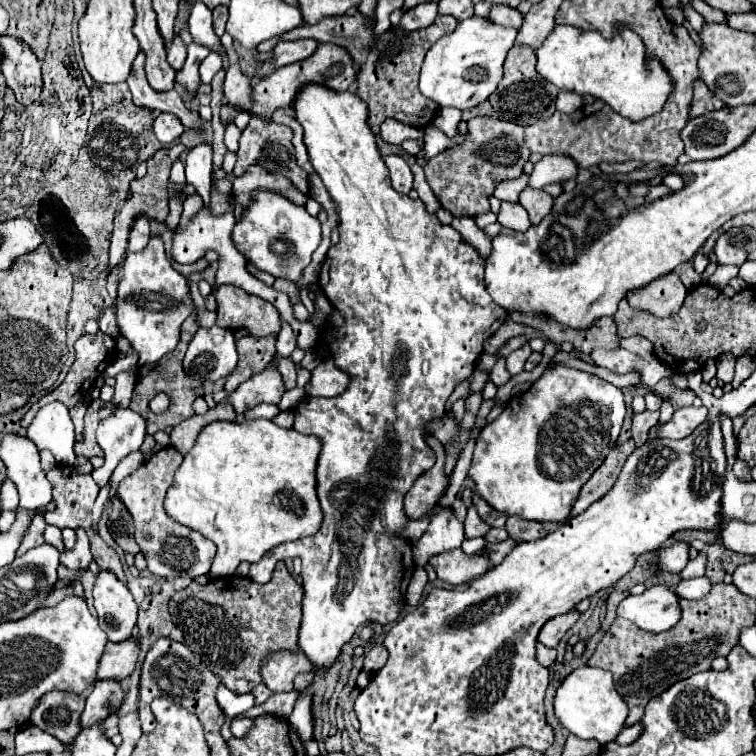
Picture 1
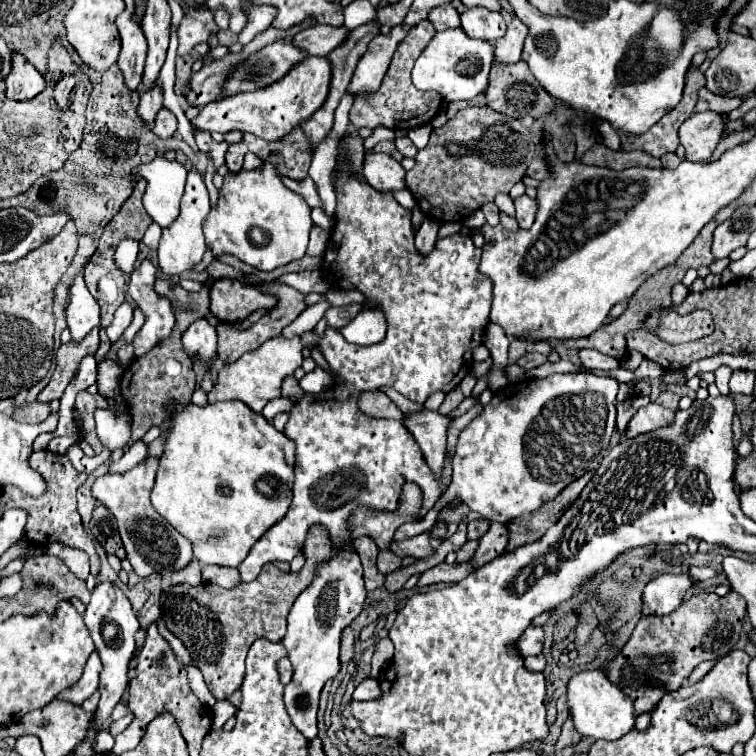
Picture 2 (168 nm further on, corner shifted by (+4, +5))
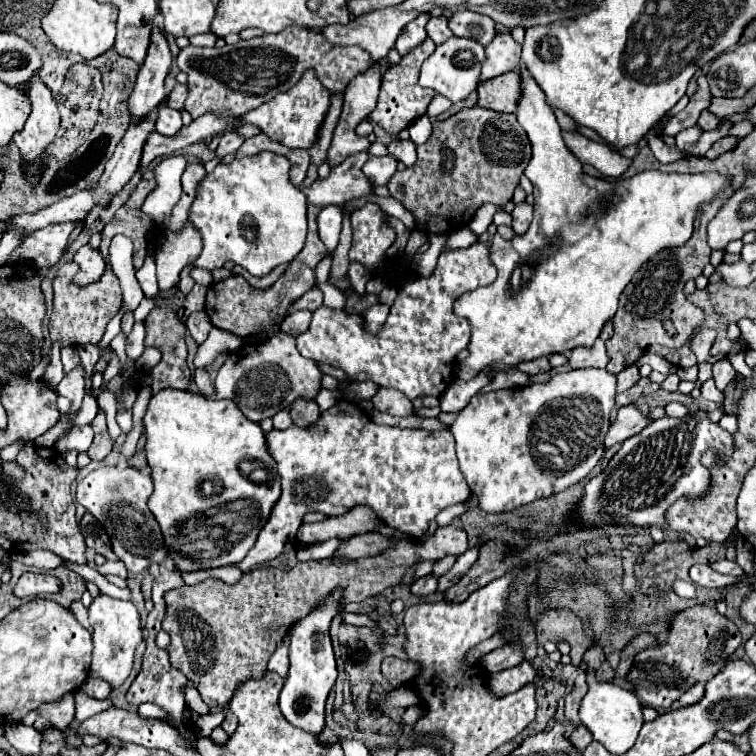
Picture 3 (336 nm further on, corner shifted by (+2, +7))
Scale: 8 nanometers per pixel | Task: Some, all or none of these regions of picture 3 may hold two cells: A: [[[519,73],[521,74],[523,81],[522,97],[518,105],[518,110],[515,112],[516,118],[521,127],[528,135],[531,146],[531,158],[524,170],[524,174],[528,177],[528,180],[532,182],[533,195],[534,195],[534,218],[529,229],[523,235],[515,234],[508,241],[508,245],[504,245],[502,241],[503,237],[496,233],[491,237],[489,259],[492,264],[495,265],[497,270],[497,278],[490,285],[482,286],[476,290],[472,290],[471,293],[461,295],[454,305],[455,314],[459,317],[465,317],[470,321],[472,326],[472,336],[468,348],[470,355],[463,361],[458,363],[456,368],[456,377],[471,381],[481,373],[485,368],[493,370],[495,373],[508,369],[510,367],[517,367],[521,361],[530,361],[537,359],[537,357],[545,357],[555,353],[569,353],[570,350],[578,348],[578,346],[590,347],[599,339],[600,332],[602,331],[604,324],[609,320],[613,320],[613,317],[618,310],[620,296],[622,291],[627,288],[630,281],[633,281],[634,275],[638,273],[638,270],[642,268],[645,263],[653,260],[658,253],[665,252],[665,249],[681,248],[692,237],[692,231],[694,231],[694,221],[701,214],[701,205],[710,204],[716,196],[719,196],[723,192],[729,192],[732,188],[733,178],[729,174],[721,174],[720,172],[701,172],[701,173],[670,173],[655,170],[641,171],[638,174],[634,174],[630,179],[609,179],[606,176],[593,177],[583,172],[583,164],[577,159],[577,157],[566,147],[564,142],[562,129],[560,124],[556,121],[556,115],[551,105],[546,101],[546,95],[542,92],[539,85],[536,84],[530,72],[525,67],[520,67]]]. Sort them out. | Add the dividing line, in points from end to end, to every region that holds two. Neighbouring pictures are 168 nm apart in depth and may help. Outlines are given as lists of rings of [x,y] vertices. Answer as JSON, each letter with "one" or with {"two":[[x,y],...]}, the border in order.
{"A":"one"}

